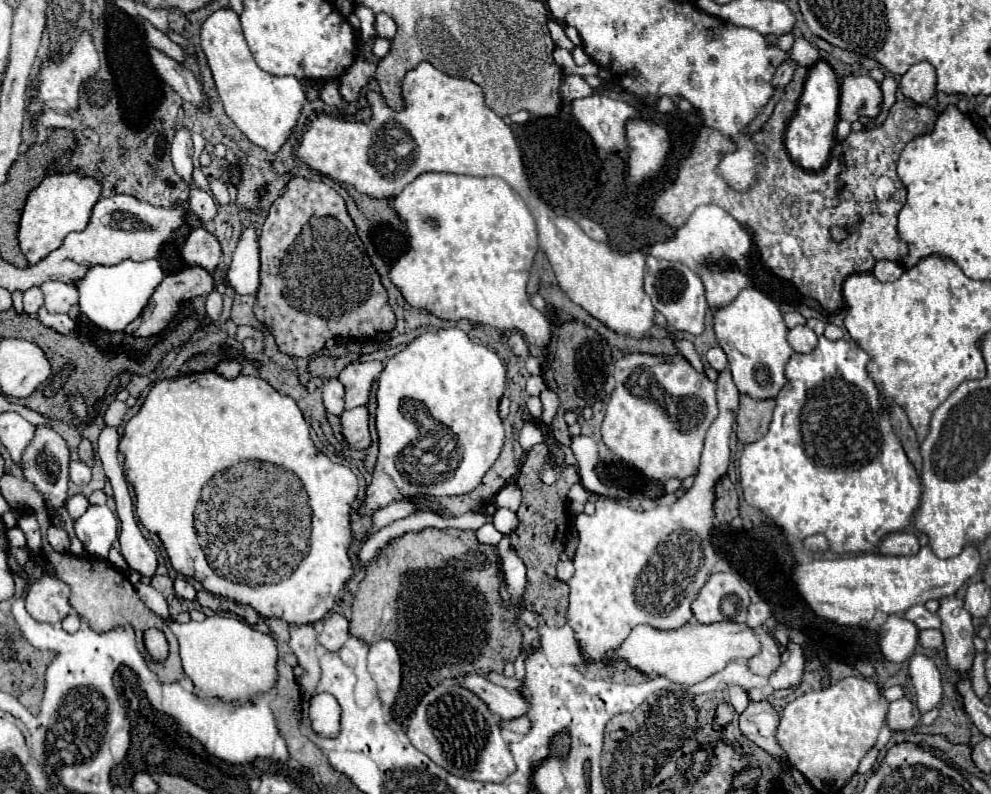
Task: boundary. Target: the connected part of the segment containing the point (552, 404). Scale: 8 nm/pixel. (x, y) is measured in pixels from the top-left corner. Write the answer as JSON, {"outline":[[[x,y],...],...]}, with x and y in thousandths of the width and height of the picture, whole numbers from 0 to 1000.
{"outline":[[[549,490],[545,495],[545,503],[547,503],[547,510],[549,510],[549,520],[547,520],[547,530],[551,535],[557,533],[557,525],[561,523],[563,518],[563,497],[557,492],[557,490]]]}

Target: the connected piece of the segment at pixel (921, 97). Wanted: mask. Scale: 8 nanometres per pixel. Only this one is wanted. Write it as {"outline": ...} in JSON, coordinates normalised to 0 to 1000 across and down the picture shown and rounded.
{"outline":[[[934,77],[922,79],[910,94],[908,115],[922,130],[934,130],[945,117],[945,87]]]}

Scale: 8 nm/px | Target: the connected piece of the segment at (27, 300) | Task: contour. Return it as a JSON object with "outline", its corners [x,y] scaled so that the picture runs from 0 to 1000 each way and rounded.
{"outline":[[[30,361],[28,366],[24,366],[24,392],[26,394],[36,394],[42,384],[44,384],[44,374],[42,374],[40,361]]]}

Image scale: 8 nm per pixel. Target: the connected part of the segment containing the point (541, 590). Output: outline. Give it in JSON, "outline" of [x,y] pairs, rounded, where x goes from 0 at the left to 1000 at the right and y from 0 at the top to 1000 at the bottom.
{"outline":[[[545,558],[537,563],[531,573],[531,581],[527,586],[527,593],[523,598],[523,613],[529,623],[527,636],[523,641],[523,664],[519,671],[515,671],[515,684],[521,689],[523,702],[533,714],[533,739],[531,749],[527,754],[527,762],[541,770],[543,775],[551,777],[551,785],[555,790],[567,790],[571,785],[571,762],[573,762],[573,737],[561,727],[561,709],[563,699],[569,694],[569,679],[571,679],[571,623],[579,608],[585,606],[583,593],[579,588],[571,588],[563,606],[559,611],[551,611],[545,603],[545,593],[551,578],[551,560]]]}

